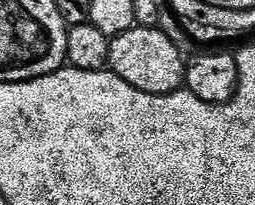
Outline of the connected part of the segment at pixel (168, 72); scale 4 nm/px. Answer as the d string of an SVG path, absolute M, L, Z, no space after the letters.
M132 27L122 36L116 36L110 42L109 71L115 72L124 82L136 86L136 90L144 90L148 94L167 96L179 91L186 79L187 61L182 60L182 52L174 45L170 36L162 33L161 27Z

